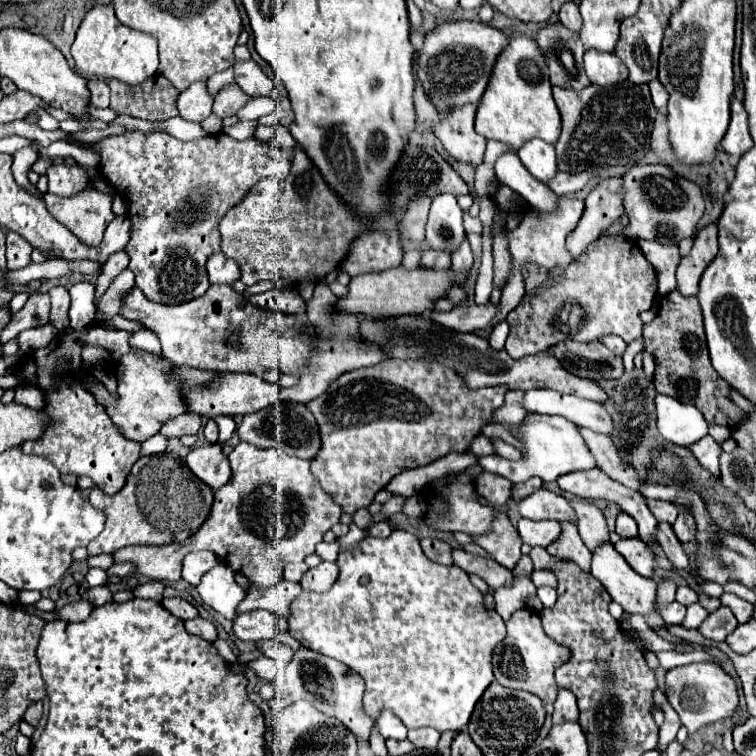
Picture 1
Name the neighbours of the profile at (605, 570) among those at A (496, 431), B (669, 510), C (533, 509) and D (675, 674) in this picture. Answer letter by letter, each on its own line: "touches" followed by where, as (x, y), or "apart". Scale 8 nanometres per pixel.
A: apart
B: apart
C: apart
D: apart

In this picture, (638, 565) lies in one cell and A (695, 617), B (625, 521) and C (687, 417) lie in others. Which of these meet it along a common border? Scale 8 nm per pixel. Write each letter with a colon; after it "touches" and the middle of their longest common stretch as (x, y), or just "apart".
A: apart
B: touches (629, 537)
C: apart

